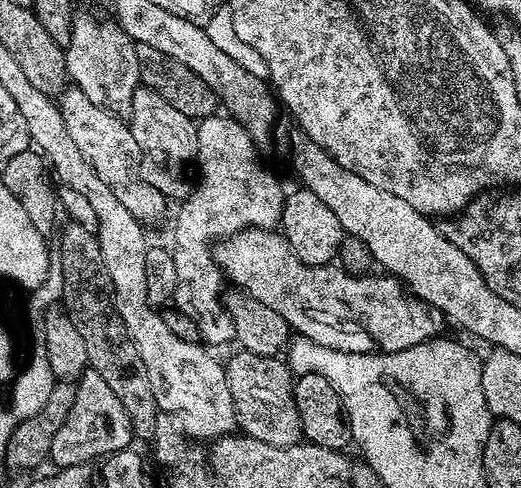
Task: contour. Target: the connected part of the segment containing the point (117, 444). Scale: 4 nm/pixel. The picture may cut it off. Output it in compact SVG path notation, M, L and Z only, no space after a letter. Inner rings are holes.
M86 370L76 381L75 387L74 405L51 443L49 460L57 463L58 469L85 466L90 463L88 460L100 461L113 452L128 449L135 440L133 422L127 418L119 398L115 398L115 393L107 382L103 382L103 377Z

